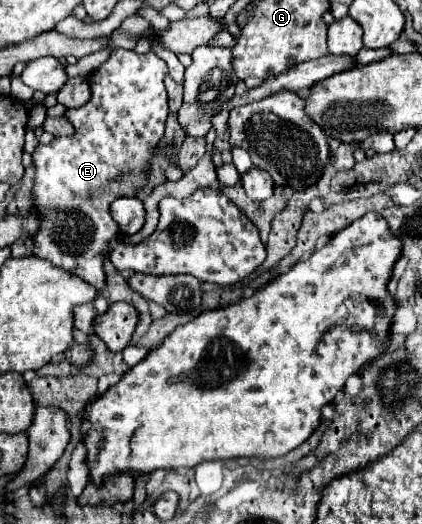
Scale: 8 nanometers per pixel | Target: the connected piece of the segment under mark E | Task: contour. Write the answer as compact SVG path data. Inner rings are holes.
M115 49L111 57L89 77L93 91L91 101L85 107L69 109L65 115L75 125L77 133L73 137L55 137L49 145L39 145L33 153L33 163L37 167L33 193L37 197L37 211L43 215L39 233L33 237L33 253L97 287L97 299L93 305L75 307L75 327L87 335L93 335L93 317L107 309L101 293L105 287L103 255L109 251L109 243L117 235L117 223L109 215L109 205L117 197L133 197L145 183L145 169L149 167L165 133L165 119L169 115L167 91L163 83L165 75L167 65L155 53L149 51L145 55L137 55L127 49Z

